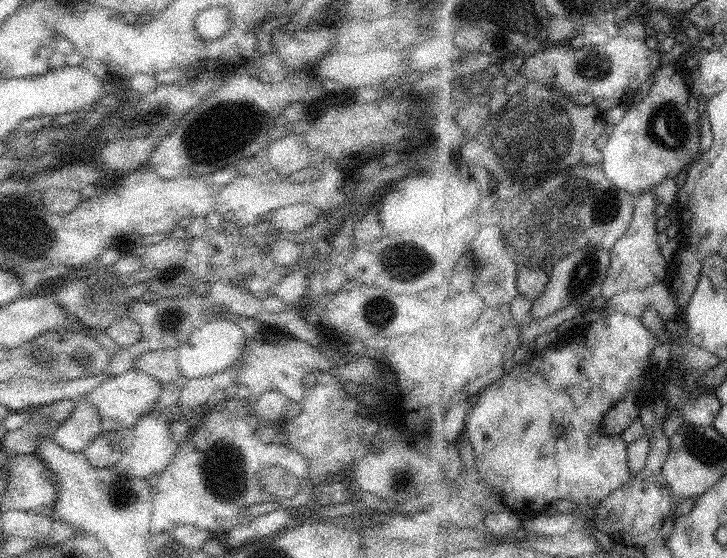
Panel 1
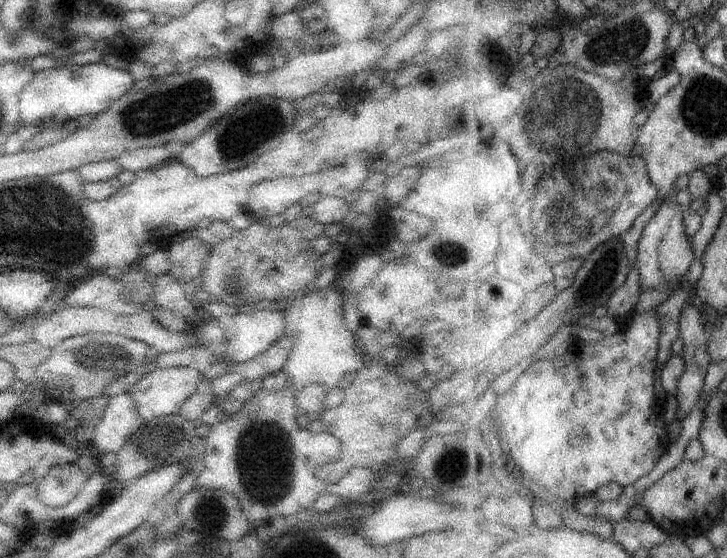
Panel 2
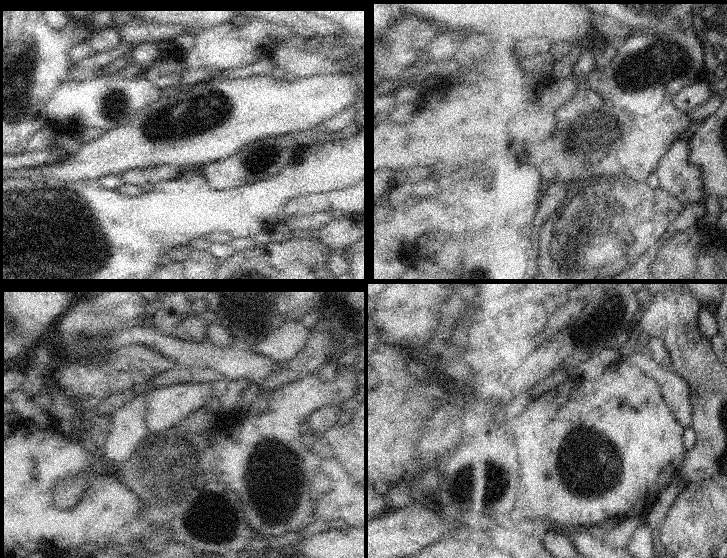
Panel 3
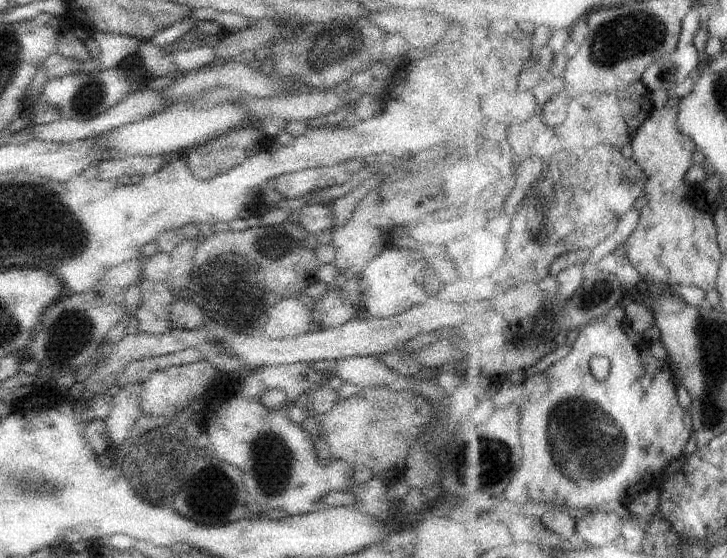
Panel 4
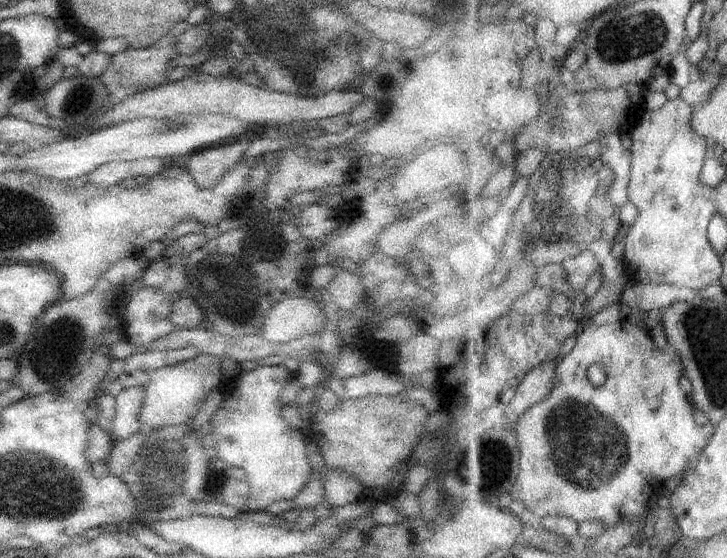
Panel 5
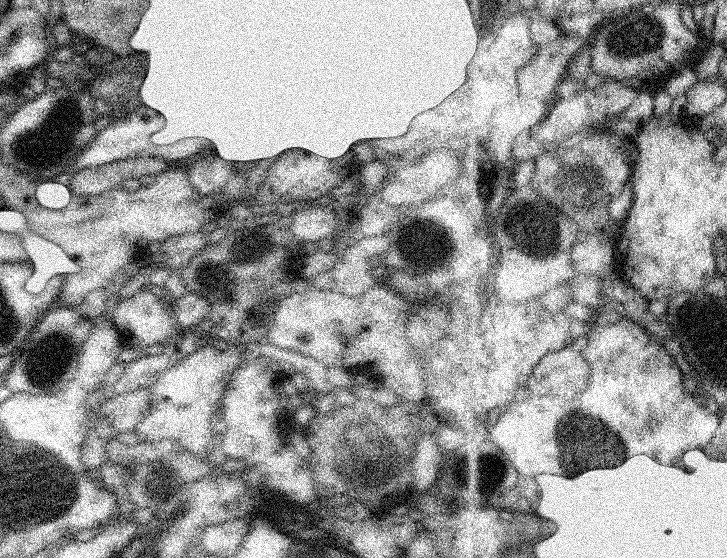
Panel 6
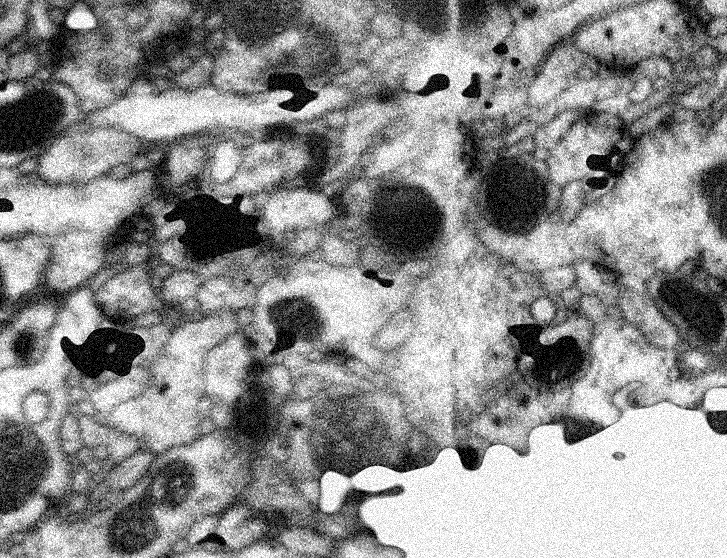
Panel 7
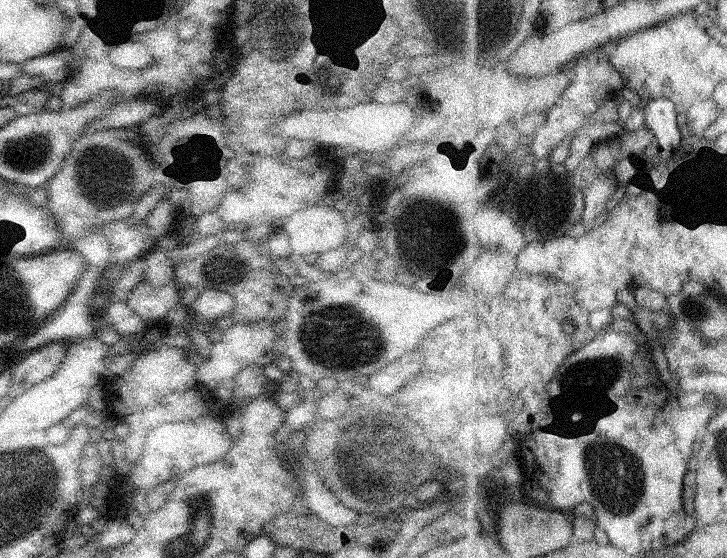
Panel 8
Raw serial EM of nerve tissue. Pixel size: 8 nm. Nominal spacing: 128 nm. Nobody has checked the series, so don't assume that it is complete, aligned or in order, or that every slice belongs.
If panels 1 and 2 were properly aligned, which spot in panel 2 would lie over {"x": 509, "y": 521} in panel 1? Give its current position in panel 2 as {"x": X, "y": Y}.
{"x": 547, "y": 505}

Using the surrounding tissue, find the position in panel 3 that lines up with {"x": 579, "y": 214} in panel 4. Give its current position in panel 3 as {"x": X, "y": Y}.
{"x": 602, "y": 238}

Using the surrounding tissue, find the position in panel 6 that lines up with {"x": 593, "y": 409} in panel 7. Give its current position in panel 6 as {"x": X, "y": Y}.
{"x": 615, "y": 427}

